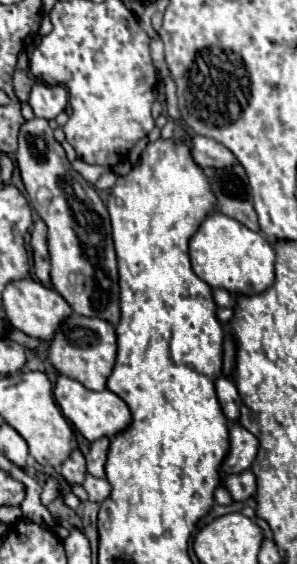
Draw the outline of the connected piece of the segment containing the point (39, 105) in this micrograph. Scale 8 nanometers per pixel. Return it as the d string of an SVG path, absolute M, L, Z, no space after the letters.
M35 82L31 88L29 104L35 116L51 120L57 118L67 106L67 92L63 86L49 86L43 82Z

